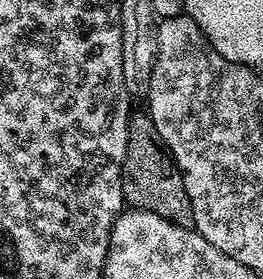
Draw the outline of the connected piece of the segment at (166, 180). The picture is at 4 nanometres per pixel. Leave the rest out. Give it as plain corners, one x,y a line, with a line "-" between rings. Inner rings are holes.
147,114
134,115
129,121
127,158
123,162
121,181
125,203
130,209
154,212
159,218
167,218
184,228
192,225
191,198
183,186
181,171
158,139
153,120

